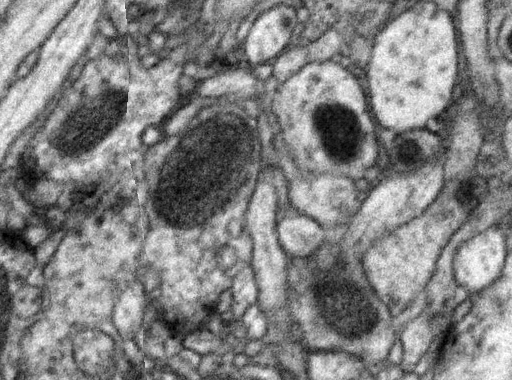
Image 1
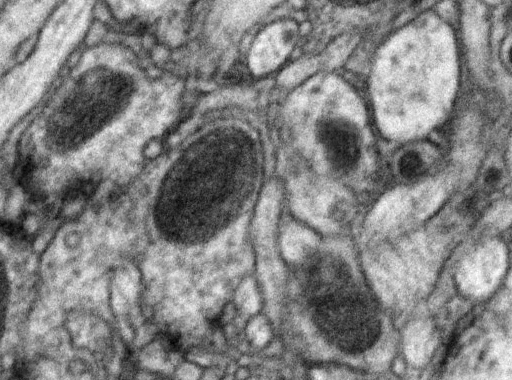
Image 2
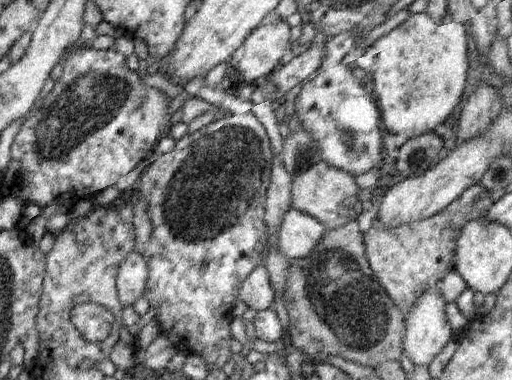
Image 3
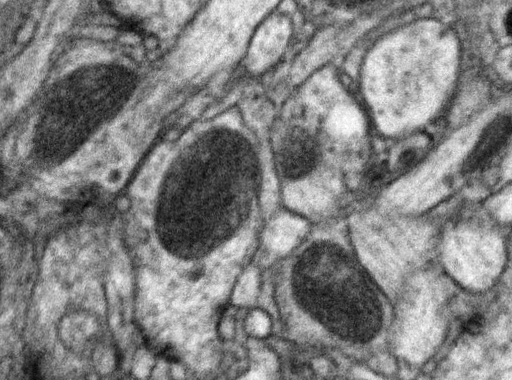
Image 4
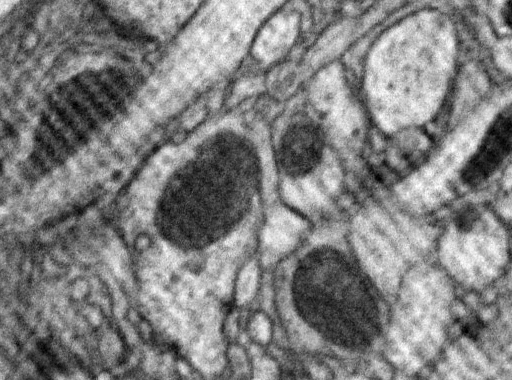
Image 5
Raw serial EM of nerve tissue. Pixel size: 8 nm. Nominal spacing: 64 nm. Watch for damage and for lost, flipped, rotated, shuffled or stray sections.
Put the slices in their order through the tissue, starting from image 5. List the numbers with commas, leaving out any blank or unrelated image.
5, 4, 3, 2, 1

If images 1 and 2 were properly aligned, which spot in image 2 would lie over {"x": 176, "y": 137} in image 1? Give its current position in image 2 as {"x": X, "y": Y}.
{"x": 178, "y": 150}

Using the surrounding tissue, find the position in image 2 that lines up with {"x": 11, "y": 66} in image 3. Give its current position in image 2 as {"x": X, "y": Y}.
{"x": 19, "y": 62}

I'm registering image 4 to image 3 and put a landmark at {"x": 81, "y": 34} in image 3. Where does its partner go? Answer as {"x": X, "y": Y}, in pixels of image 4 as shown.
{"x": 87, "y": 23}

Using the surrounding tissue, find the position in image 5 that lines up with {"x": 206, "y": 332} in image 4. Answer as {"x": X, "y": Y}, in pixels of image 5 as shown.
{"x": 211, "y": 333}

